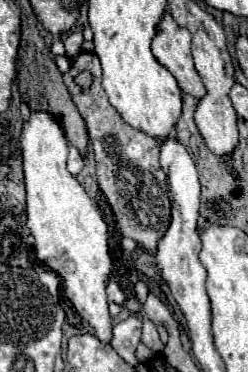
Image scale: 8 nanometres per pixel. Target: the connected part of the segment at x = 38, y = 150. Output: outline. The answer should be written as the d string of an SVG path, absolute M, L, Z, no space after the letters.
M31 113L21 135L23 171L27 185L27 227L35 237L37 259L63 279L63 295L87 321L103 343L113 339L113 323L107 301L107 281L113 261L109 255L109 233L97 205L89 199L77 179L65 169L67 141L49 113Z

